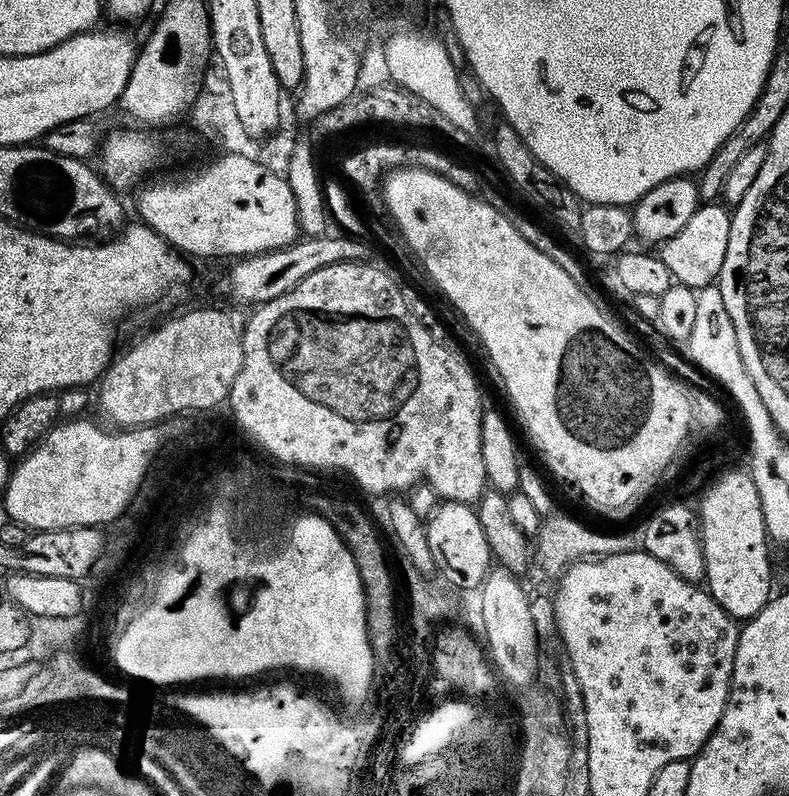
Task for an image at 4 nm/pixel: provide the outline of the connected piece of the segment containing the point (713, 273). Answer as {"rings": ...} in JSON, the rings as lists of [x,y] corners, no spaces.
{"rings":[[[706,202],[699,206],[679,234],[659,247],[660,260],[670,270],[673,279],[693,290],[713,283],[720,275],[726,256],[731,225],[731,213],[721,203]]]}

